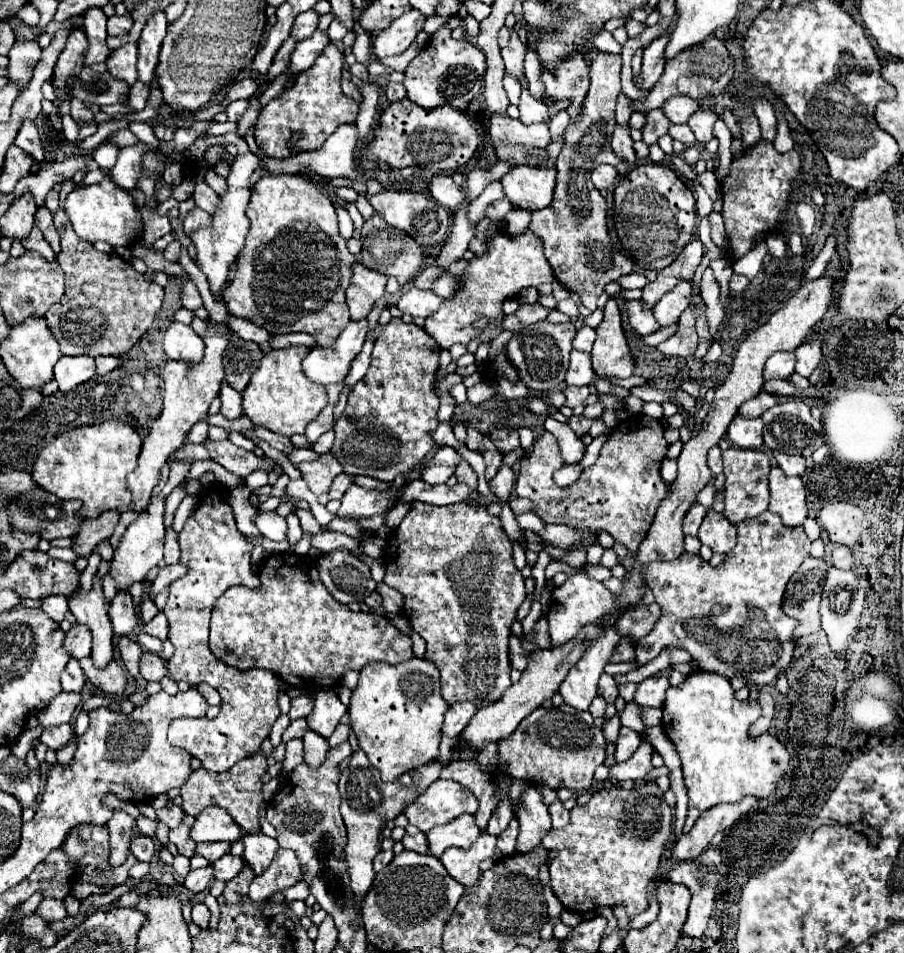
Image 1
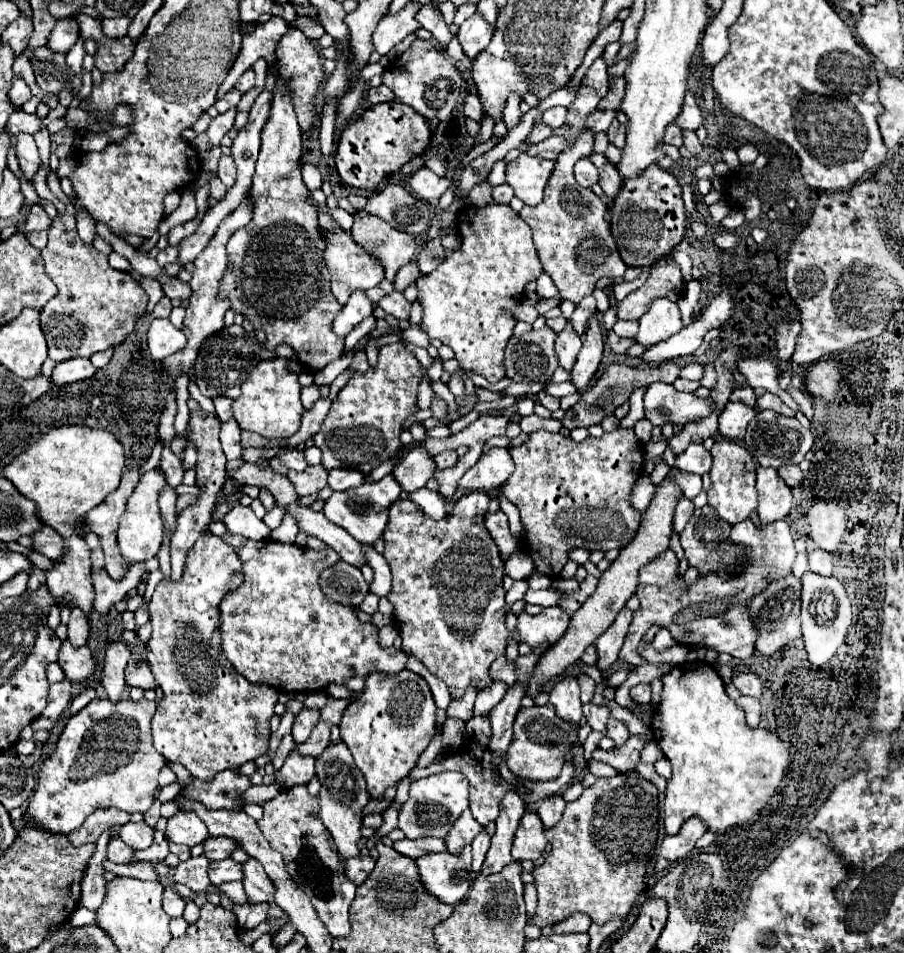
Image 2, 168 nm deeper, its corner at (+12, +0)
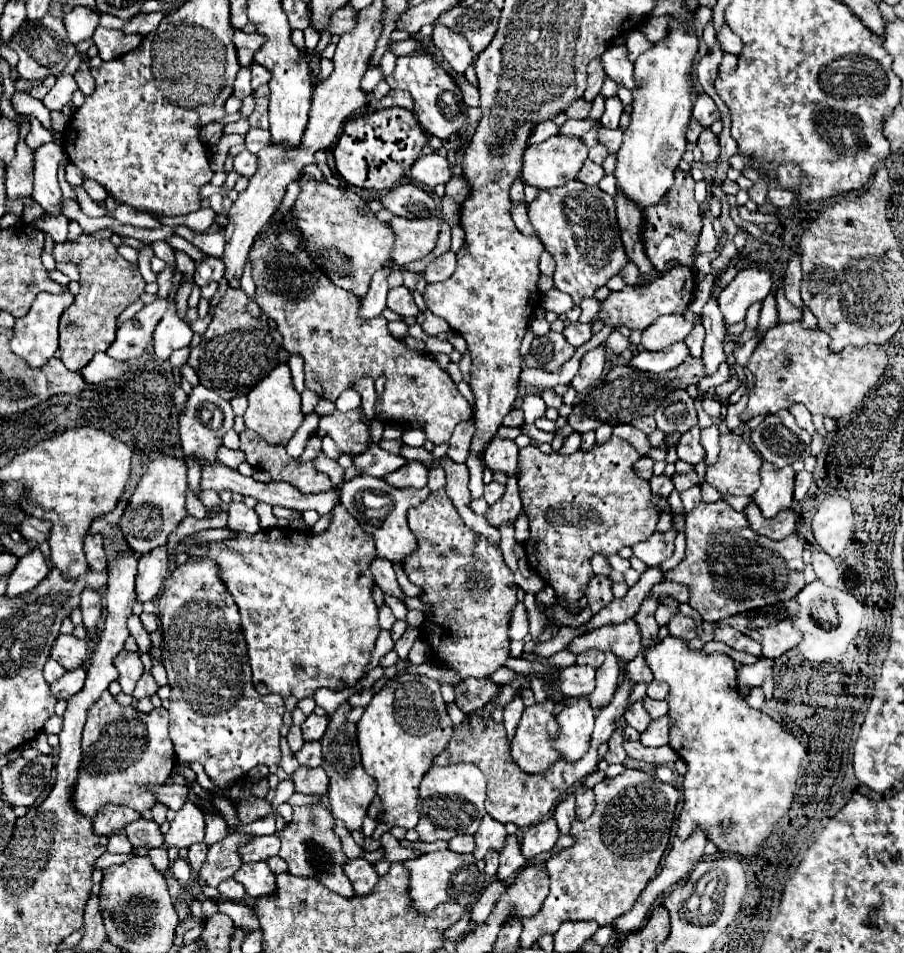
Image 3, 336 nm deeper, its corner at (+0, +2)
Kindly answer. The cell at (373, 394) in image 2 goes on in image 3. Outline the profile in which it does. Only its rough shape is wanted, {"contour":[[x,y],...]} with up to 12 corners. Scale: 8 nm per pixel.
{"contour":[[362,407],[320,417],[320,431],[356,457],[376,445]]}

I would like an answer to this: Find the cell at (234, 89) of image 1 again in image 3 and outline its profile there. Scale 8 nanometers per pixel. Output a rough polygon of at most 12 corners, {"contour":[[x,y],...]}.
{"contour":[[254,63],[252,71],[252,87],[270,81],[268,73],[262,65]]}

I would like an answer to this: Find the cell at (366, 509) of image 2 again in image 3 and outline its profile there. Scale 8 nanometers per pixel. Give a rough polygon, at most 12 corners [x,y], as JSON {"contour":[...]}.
{"contour":[[362,475],[340,503],[392,563],[414,553],[408,509],[428,489]]}

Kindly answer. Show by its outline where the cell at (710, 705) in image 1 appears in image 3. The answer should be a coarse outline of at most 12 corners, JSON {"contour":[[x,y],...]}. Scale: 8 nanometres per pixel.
{"contour":[[668,635],[676,835],[760,853],[806,747],[740,697],[728,655]]}

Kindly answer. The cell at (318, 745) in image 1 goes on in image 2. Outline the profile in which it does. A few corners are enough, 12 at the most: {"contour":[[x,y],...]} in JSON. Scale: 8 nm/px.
{"contour":[[292,751],[276,771],[282,787],[308,785],[314,757]]}

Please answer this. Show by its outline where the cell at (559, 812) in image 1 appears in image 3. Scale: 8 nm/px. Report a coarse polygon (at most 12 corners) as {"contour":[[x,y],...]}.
{"contour":[[574,793],[554,809],[560,833],[568,833],[574,821]]}

